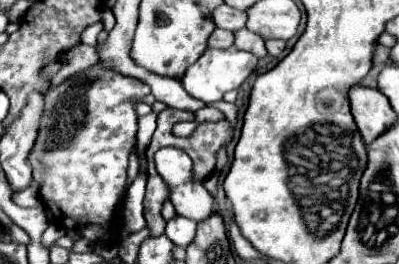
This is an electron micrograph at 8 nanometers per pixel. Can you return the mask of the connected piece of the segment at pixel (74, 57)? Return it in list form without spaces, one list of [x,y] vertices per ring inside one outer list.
[[[79,44],[73,48],[73,54],[67,54],[67,64],[57,72],[59,80],[53,80],[51,86],[63,82],[67,76],[73,76],[85,68],[89,68],[89,64],[93,62],[99,62],[99,54],[97,54],[97,48],[95,46],[87,46],[87,44]]]

